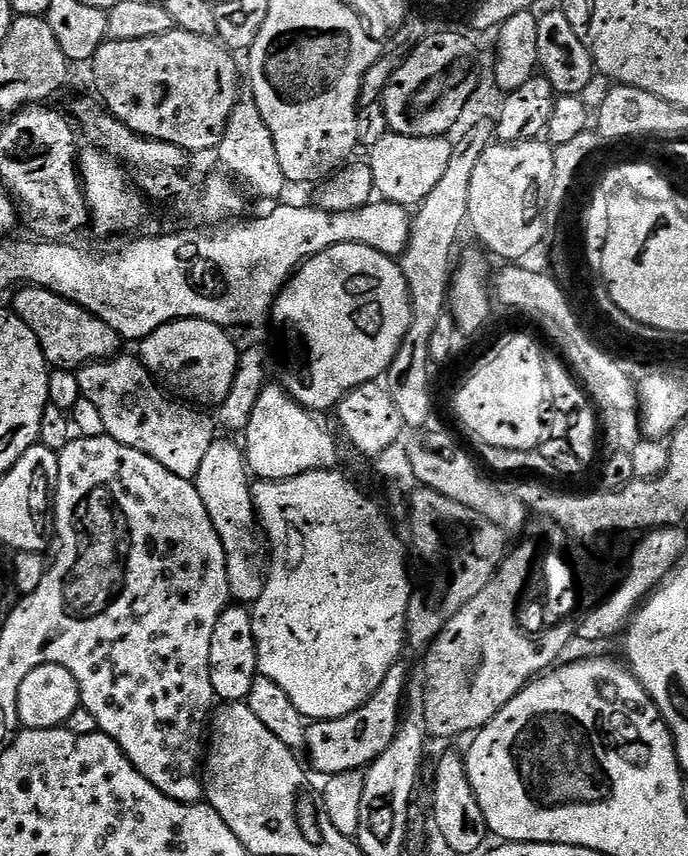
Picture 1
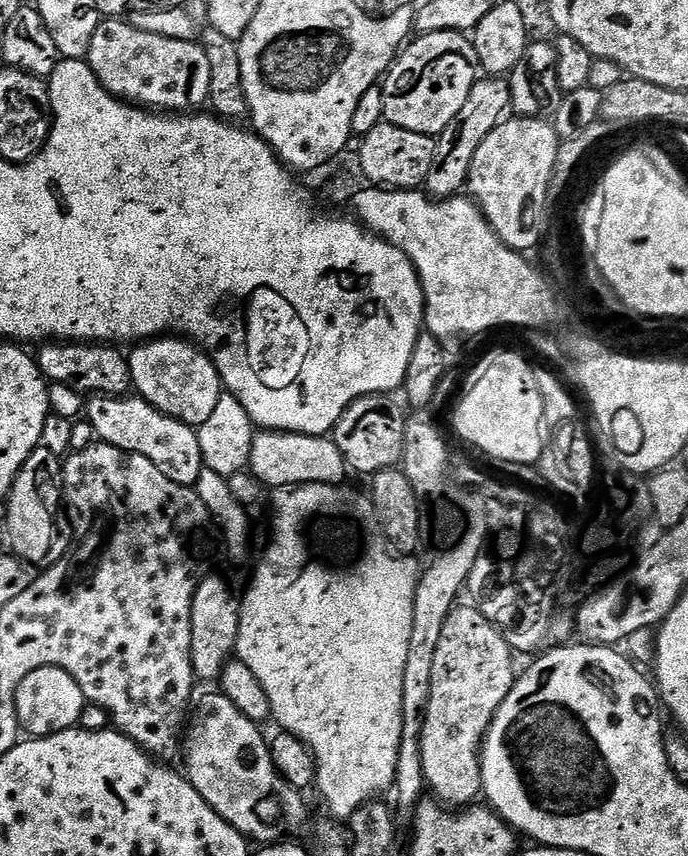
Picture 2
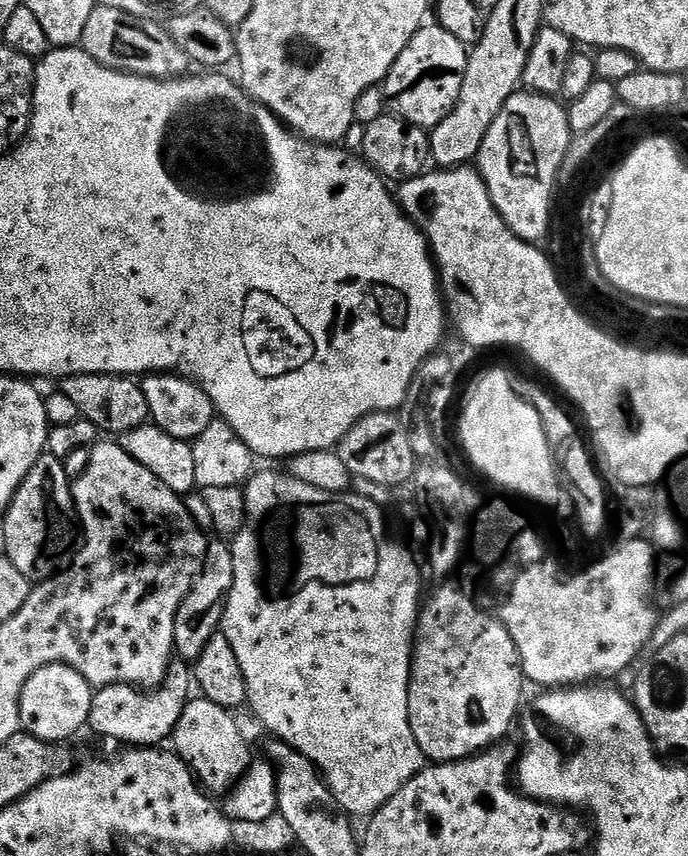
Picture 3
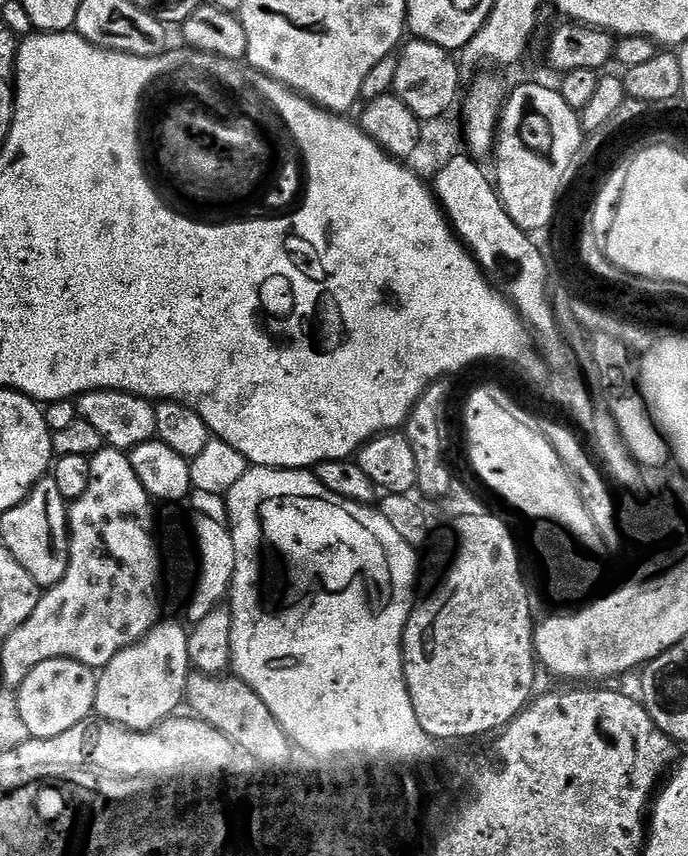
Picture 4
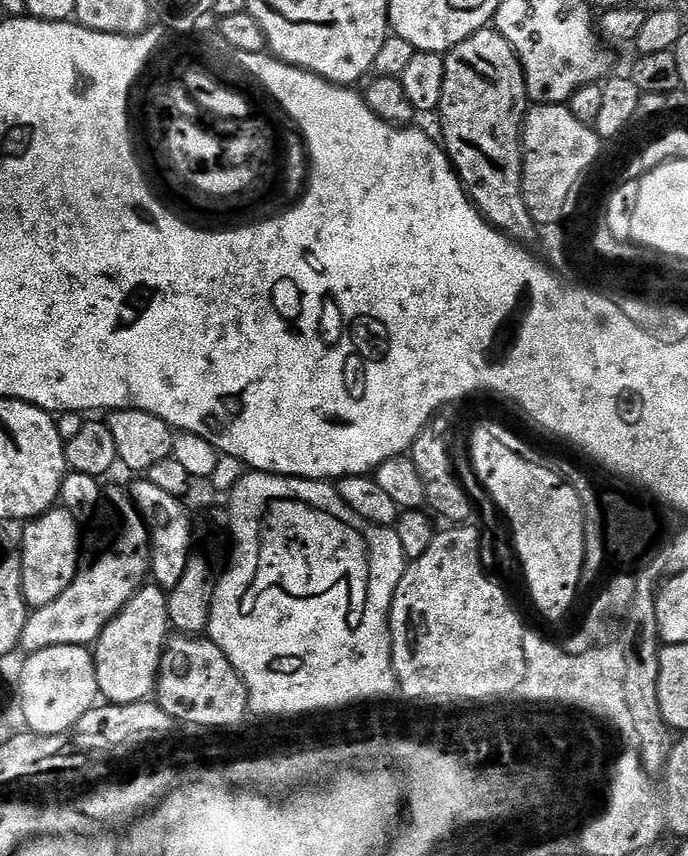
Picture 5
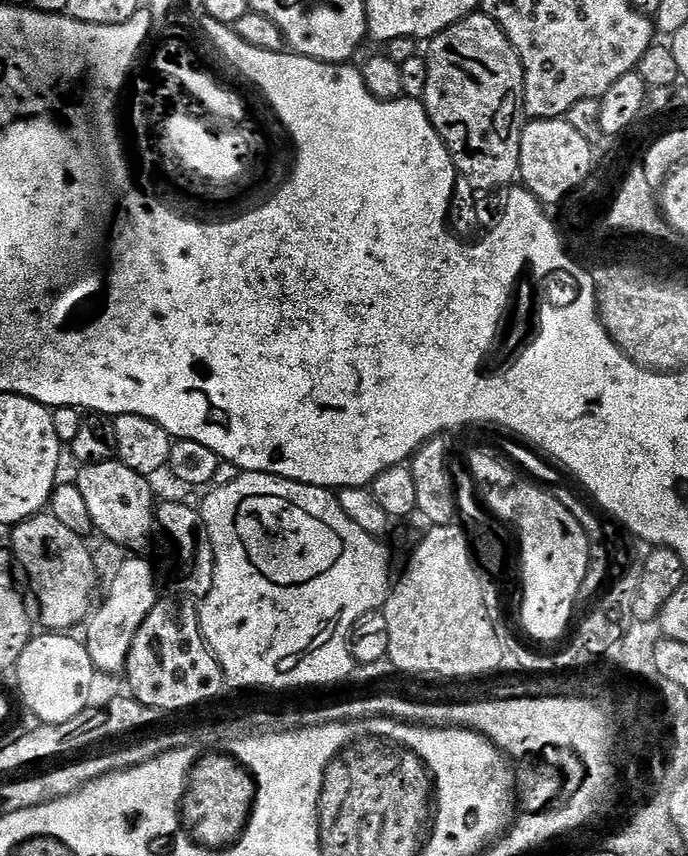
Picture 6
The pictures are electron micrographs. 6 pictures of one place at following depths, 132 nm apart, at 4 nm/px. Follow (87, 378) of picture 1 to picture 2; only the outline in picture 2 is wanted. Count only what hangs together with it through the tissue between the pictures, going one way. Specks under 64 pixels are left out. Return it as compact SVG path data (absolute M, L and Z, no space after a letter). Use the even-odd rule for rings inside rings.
M93 395L86 404L86 419L96 432L96 440L126 450L130 454L142 454L150 458L170 482L178 482L184 488L193 487L205 471L202 450L199 449L199 434L193 425L162 414L141 396Z

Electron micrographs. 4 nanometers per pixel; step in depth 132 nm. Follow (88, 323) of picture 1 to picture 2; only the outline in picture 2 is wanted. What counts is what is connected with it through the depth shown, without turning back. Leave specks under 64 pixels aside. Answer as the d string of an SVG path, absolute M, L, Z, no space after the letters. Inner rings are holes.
M48 342L38 352L40 372L52 384L70 386L85 394L126 396L133 391L128 356L108 342Z

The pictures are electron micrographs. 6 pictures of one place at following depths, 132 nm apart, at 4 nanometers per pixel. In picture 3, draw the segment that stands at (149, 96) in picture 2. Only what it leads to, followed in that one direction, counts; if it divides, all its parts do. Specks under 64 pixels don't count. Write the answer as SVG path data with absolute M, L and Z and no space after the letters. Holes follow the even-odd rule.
M103 3L93 10L86 21L86 31L82 33L80 44L84 52L102 66L135 76L174 80L185 75L190 68L188 56L178 50L178 42L170 38L167 27L161 21L138 14L126 14L126 10Z

